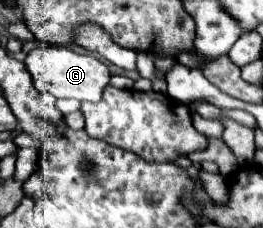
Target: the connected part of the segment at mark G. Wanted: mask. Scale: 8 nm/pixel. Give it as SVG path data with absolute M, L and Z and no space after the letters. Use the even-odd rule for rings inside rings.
M43 46L29 52L25 58L27 70L33 76L33 84L39 92L53 94L55 98L77 98L81 102L99 102L103 90L111 82L111 72L107 64L89 54L77 54L63 46Z

